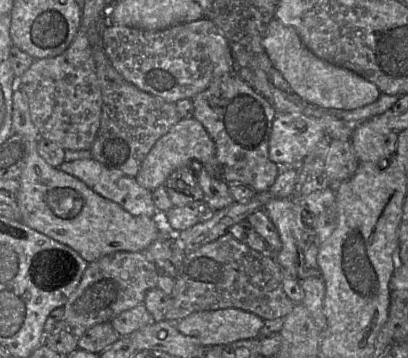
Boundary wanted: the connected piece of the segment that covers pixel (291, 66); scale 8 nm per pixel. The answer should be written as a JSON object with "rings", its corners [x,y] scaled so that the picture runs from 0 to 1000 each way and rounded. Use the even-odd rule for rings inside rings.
{"rings":[[[674,47],[659,64],[654,92],[645,109],[645,128],[669,187],[686,198],[716,254],[762,291],[792,299],[806,310],[870,307],[919,285],[934,263],[919,235],[900,226],[870,201],[777,159],[743,123],[718,75],[696,70]]]}

